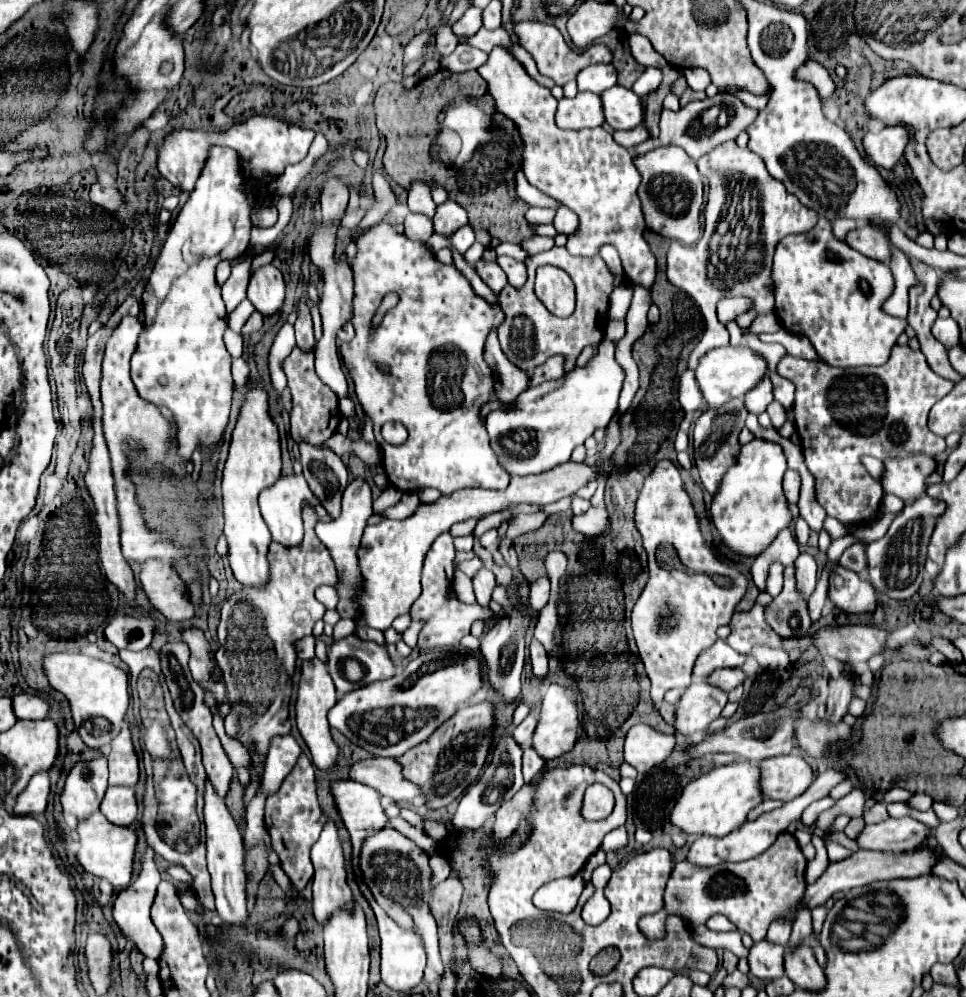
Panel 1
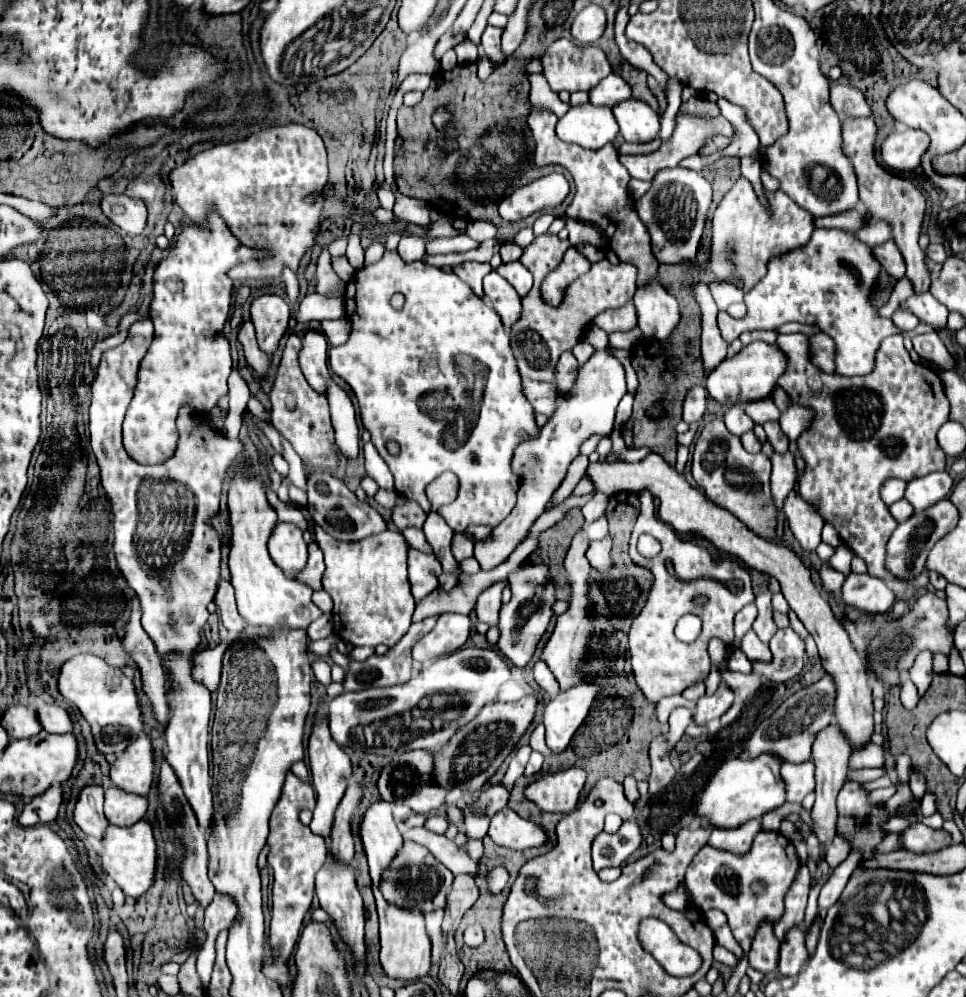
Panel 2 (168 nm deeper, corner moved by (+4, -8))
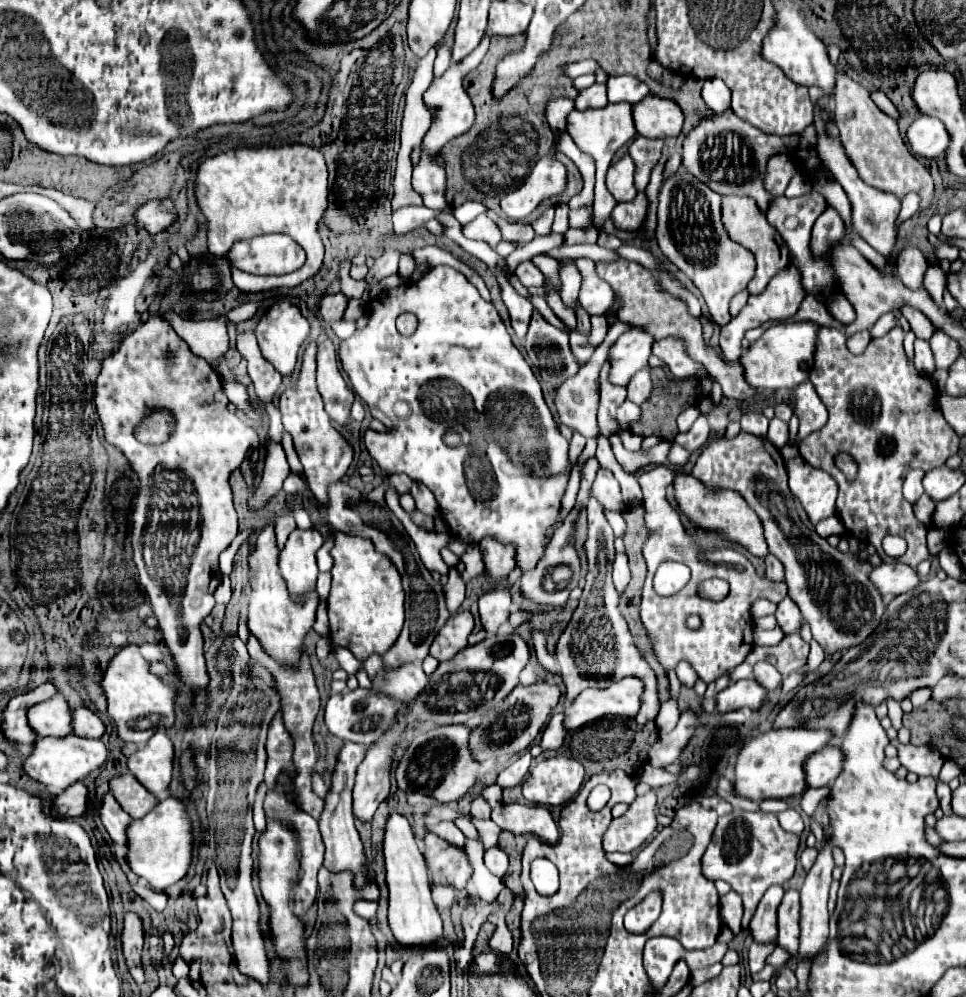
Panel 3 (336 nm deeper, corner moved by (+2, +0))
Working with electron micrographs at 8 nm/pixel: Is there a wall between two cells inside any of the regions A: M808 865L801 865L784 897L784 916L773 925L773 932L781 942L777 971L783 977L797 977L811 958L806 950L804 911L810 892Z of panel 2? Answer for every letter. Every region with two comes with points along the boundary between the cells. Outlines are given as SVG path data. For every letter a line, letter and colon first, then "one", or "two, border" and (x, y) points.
A: two, border (803, 925), (799, 924), (789, 928), (784, 935), (783, 942)

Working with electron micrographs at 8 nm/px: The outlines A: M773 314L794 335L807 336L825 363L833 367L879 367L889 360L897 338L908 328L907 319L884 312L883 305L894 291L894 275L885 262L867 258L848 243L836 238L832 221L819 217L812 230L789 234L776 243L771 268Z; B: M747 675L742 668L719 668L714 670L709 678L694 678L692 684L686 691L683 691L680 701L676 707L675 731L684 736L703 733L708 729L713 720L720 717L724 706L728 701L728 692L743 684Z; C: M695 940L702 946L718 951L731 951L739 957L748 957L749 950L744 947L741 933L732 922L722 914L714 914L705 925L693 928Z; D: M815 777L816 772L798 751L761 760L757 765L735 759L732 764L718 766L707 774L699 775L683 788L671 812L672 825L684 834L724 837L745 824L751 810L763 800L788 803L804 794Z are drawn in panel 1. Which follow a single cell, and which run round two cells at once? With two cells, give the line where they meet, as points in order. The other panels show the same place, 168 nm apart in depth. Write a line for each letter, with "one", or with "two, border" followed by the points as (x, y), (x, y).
A: one
B: two, border (706, 680), (718, 685), (727, 693)
C: two, border (704, 925), (716, 931), (735, 929)
D: two, border (758, 764), (760, 770), (759, 789), (764, 799)

